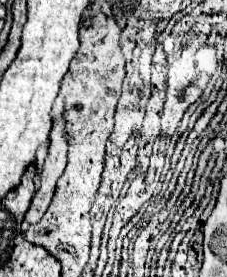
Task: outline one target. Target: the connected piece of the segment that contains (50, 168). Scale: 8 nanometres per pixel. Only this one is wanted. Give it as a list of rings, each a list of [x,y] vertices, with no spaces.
[[[61,120],[57,126],[53,126],[53,132],[49,134],[49,154],[47,160],[41,168],[39,174],[39,186],[35,192],[35,198],[25,214],[25,222],[27,224],[35,224],[43,218],[43,214],[47,212],[53,192],[55,192],[55,182],[59,180],[59,176],[65,170],[67,164],[67,138],[65,138],[65,130],[63,130],[65,122]]]

